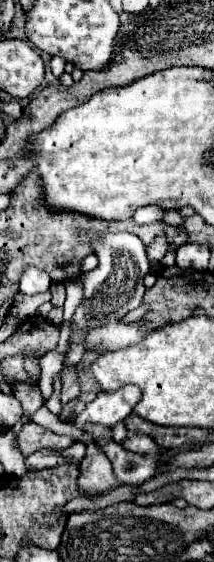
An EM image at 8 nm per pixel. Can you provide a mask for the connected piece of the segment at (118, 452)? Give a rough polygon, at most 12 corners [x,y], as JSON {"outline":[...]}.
{"outline":[[85,426],[95,434],[123,484],[143,484],[157,458],[125,450],[107,426]]}

